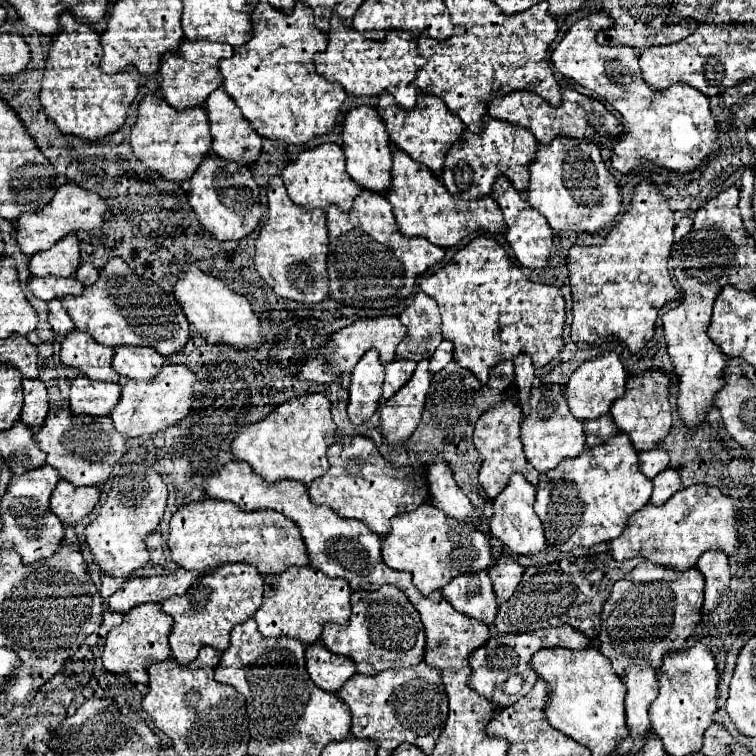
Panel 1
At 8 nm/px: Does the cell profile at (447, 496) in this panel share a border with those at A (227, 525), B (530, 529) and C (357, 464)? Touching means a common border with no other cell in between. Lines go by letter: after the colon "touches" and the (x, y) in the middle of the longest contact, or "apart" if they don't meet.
A: apart
B: touches (488, 527)
C: touches (427, 484)

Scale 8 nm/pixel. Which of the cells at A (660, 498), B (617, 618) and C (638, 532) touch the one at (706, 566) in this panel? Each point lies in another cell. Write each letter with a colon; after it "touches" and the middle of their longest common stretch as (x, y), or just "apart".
A: apart
B: touches (703, 589)
C: touches (708, 551)

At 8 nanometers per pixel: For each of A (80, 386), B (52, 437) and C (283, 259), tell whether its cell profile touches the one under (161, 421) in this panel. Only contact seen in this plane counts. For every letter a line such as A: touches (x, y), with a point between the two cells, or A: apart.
A: touches (118, 401)
B: touches (116, 429)
C: apart

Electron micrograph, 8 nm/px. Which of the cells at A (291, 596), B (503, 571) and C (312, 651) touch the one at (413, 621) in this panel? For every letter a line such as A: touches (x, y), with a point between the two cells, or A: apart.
A: touches (339, 623)
B: apart
C: touches (340, 654)

